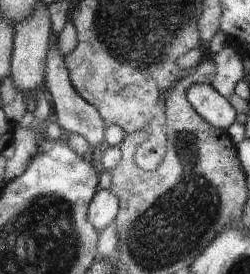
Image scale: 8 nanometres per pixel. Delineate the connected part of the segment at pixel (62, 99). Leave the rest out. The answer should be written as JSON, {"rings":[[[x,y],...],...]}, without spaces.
{"rings":[[[51,35],[51,44],[49,45],[49,56],[47,57],[47,75],[45,76],[45,88],[51,105],[57,114],[57,123],[68,132],[83,136],[94,146],[98,153],[105,147],[105,132],[107,129],[106,121],[102,118],[98,109],[85,101],[74,88],[69,70],[65,63],[65,57],[58,51],[57,39]]]}

